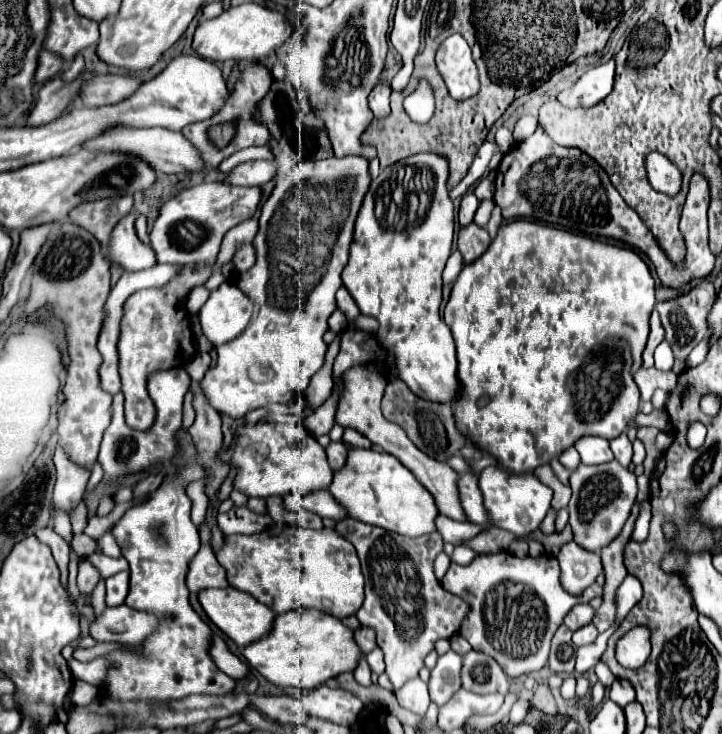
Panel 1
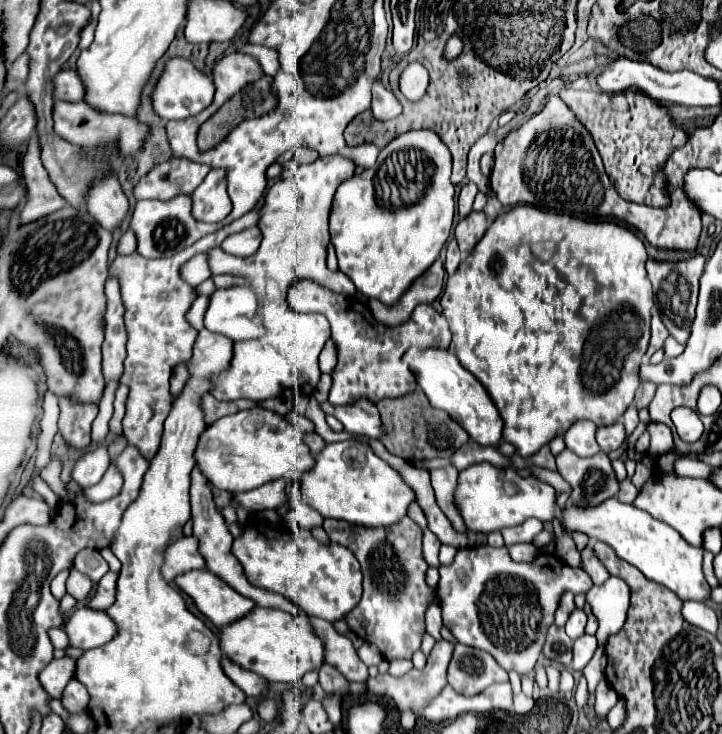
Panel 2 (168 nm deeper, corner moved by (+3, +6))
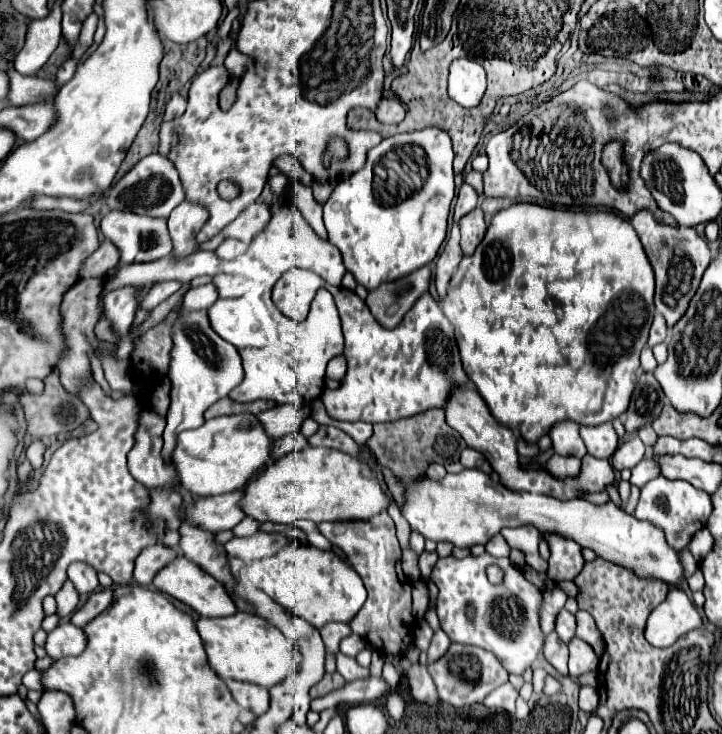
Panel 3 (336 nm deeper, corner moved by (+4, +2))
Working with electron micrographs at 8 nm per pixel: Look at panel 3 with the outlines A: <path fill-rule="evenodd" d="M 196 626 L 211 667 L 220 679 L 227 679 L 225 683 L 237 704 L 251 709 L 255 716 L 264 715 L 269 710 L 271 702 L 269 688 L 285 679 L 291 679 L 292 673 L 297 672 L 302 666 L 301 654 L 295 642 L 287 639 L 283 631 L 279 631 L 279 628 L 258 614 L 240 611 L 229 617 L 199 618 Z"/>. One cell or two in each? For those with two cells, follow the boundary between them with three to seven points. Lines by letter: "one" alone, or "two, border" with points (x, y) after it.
A: two, border (227, 679), (235, 678), (245, 682), (252, 682), (268, 689)

